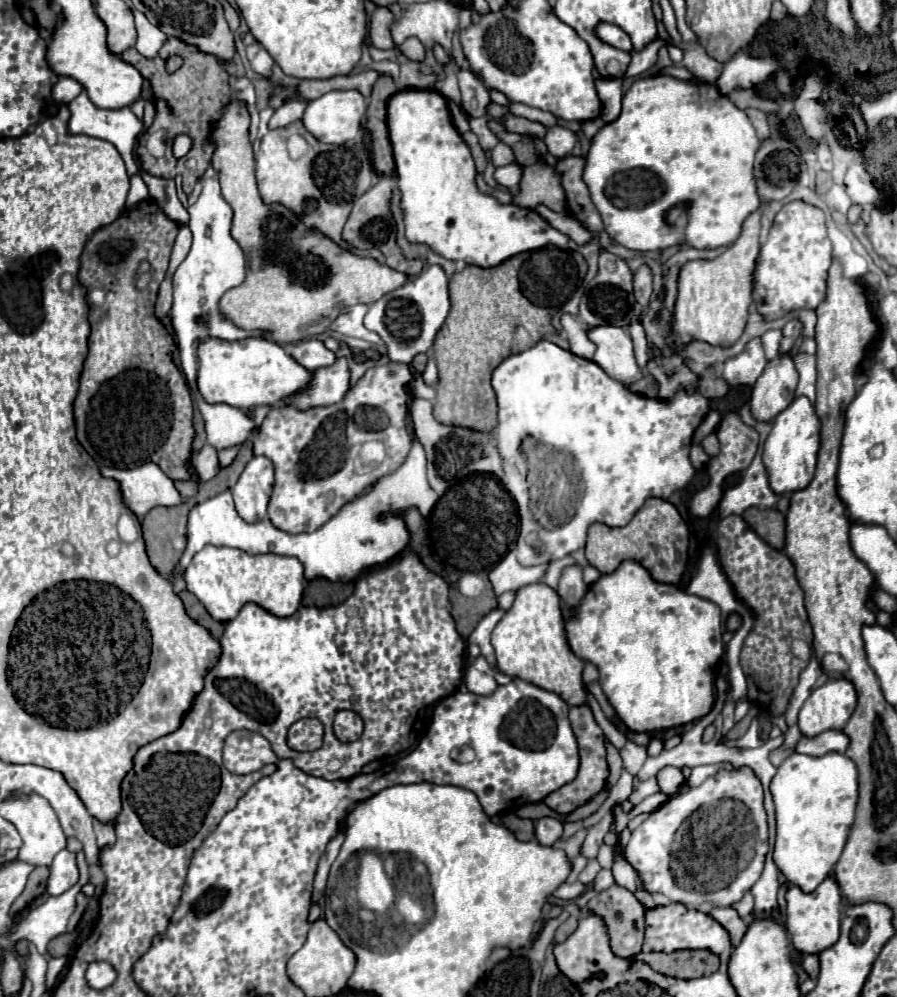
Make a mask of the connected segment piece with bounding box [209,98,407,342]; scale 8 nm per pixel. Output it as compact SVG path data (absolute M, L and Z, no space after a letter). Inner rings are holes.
M231 100L221 108L221 118L211 122L209 132L211 142L215 144L213 152L213 168L217 170L221 182L221 194L225 202L233 208L233 228L231 234L243 248L247 256L247 278L241 286L231 288L221 298L221 312L231 318L243 330L265 330L271 332L277 342L295 342L309 334L325 332L331 322L339 316L339 312L353 304L373 304L383 294L405 284L407 274L391 270L389 266L381 266L371 258L361 258L349 250L339 248L335 242L325 238L315 230L307 230L301 220L287 210L273 210L273 206L265 206L261 194L255 184L255 160L253 148L249 142L249 112L241 100Z

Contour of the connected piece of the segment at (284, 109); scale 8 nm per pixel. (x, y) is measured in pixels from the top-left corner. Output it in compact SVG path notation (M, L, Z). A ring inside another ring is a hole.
M303 100L285 102L281 108L275 110L273 118L269 120L269 128L283 128L283 126L289 126L291 122L295 122L295 120L301 120L305 108L307 108L307 102L303 102Z

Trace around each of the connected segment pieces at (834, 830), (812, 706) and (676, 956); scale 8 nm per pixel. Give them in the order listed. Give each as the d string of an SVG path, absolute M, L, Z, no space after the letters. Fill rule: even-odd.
M793 752L777 768L771 780L771 794L777 810L777 840L773 860L785 878L811 894L835 868L857 806L857 768L845 754L819 758Z
M829 680L815 688L799 712L799 728L807 738L827 730L841 730L857 706L857 694L849 680Z
M675 950L671 954L653 952L653 970L673 978L701 978L719 968L719 958L709 950Z

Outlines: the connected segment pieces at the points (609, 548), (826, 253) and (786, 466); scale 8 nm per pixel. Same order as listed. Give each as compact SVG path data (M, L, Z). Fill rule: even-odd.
M649 498L641 506L641 510L633 516L633 520L623 528L591 524L585 554L589 564L603 574L613 572L623 560L629 558L641 562L657 582L679 584L687 564L687 544L689 544L689 530L683 518L679 516L677 508L667 500Z
M795 200L785 204L767 234L765 244L761 246L759 258L757 258L757 270L755 270L755 296L759 300L757 308L759 314L765 320L779 320L779 318L789 318L797 316L801 310L807 308L817 308L825 298L827 298L827 270L831 264L831 240L827 238L827 228L825 228L825 214L821 208L807 204L803 200Z
M807 396L795 398L775 418L773 430L763 448L763 464L769 472L769 484L775 490L775 494L795 492L805 488L811 482L815 474L815 464L817 464L819 434L821 434L821 422L815 414L815 406L809 402Z

